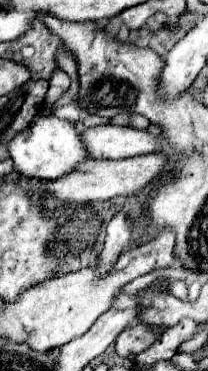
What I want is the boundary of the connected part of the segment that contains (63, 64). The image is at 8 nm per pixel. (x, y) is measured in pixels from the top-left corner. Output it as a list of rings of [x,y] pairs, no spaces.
[[[58,50],[56,52],[56,64],[60,70],[64,70],[72,80],[76,80],[78,76],[78,68],[76,68],[76,62],[72,58],[72,54],[68,50]]]

